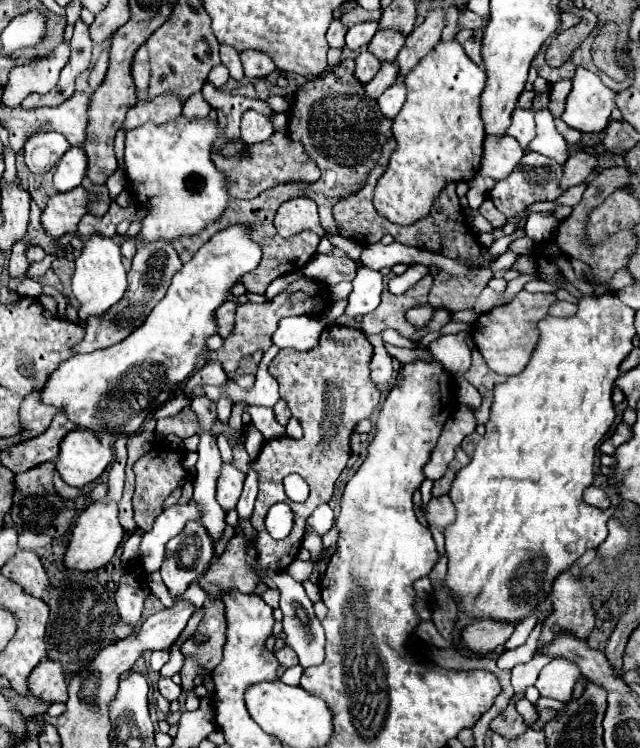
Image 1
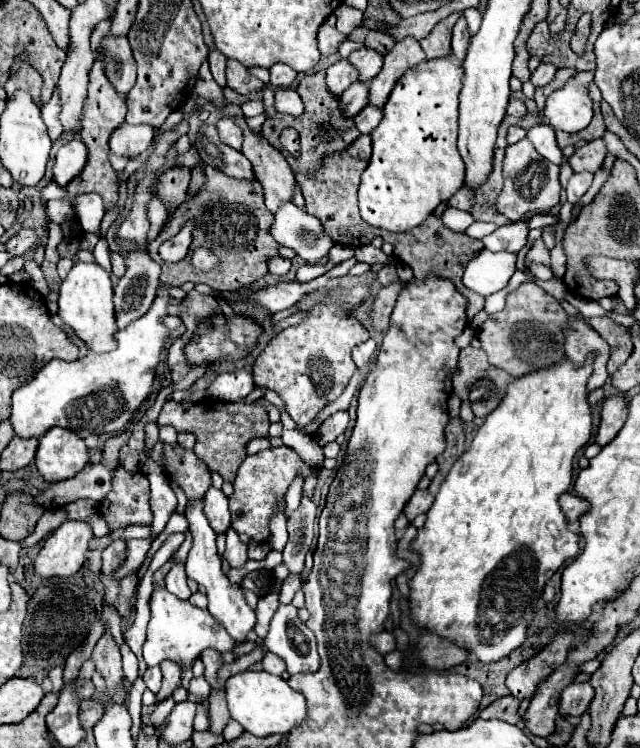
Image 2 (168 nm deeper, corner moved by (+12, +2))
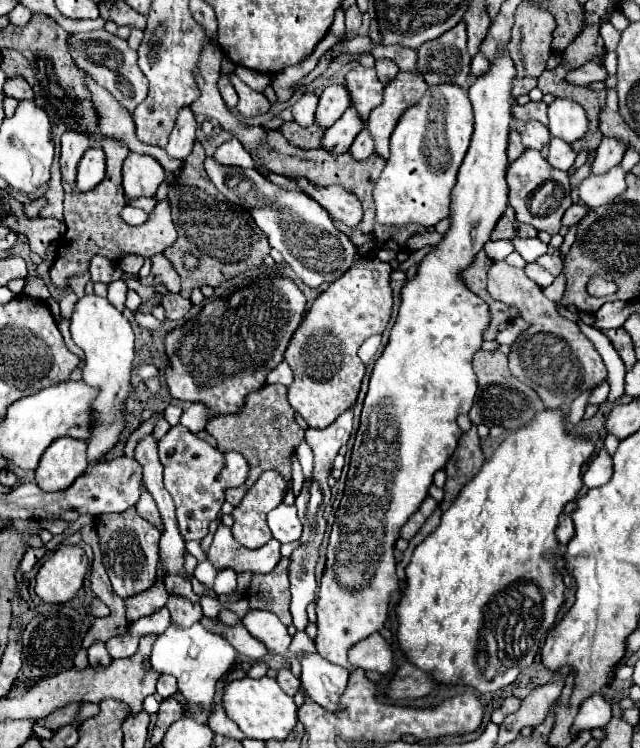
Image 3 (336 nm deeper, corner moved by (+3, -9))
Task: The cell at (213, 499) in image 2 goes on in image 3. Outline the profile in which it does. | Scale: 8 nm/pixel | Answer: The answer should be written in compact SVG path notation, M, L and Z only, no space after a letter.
M219 526L213 538L213 544L207 552L207 560L217 568L233 568L237 574L241 572L261 572L267 574L275 568L279 562L281 544L271 538L271 540L261 548L250 550L237 544L237 540L231 536L231 528Z

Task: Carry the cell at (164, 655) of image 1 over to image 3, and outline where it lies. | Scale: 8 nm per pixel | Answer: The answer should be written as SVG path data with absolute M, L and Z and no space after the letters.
M199 622L191 628L177 628L169 626L163 634L159 634L153 654L151 654L151 666L161 674L173 674L179 682L179 692L185 698L185 716L193 716L199 720L199 724L209 724L209 716L213 714L213 698L215 698L215 686L219 678L231 668L231 664L237 658L237 650L219 634L207 632Z

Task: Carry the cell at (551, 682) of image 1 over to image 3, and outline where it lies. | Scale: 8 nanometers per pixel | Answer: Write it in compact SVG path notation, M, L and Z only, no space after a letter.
M591 696L587 698L581 708L579 708L579 714L575 716L575 722L573 722L573 728L577 732L581 730L593 730L593 728L603 728L605 724L609 724L609 720L613 718L611 714L611 706L605 702L603 696Z

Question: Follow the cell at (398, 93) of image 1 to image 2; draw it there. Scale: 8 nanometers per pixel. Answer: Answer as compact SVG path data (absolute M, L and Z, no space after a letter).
M366 105L358 115L356 115L356 127L360 129L360 133L368 135L376 129L376 125L382 121L382 109L376 109L376 105Z

